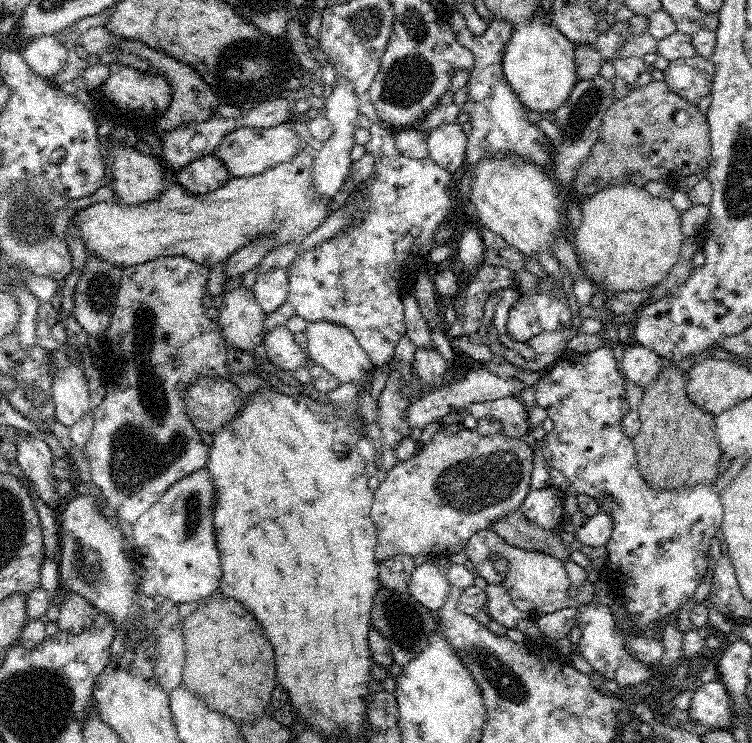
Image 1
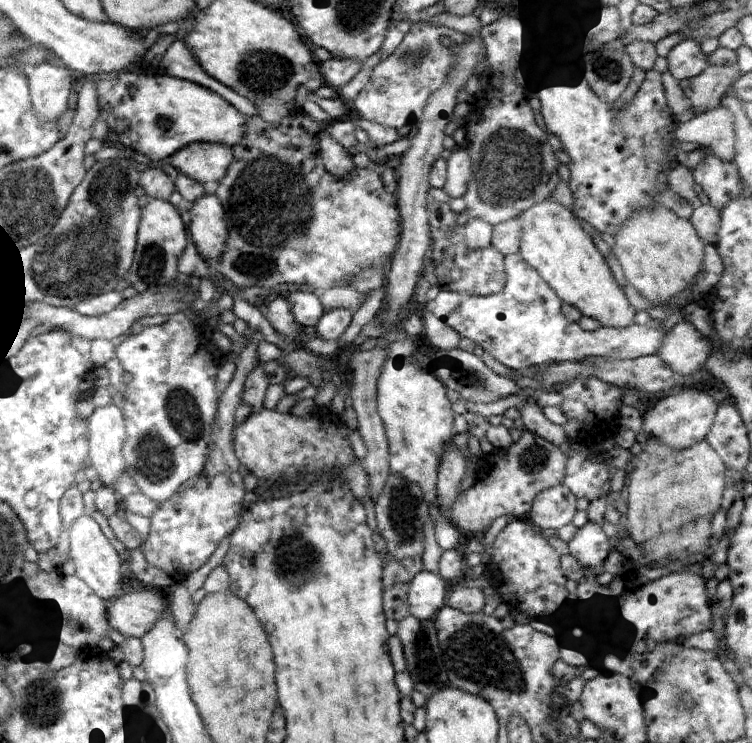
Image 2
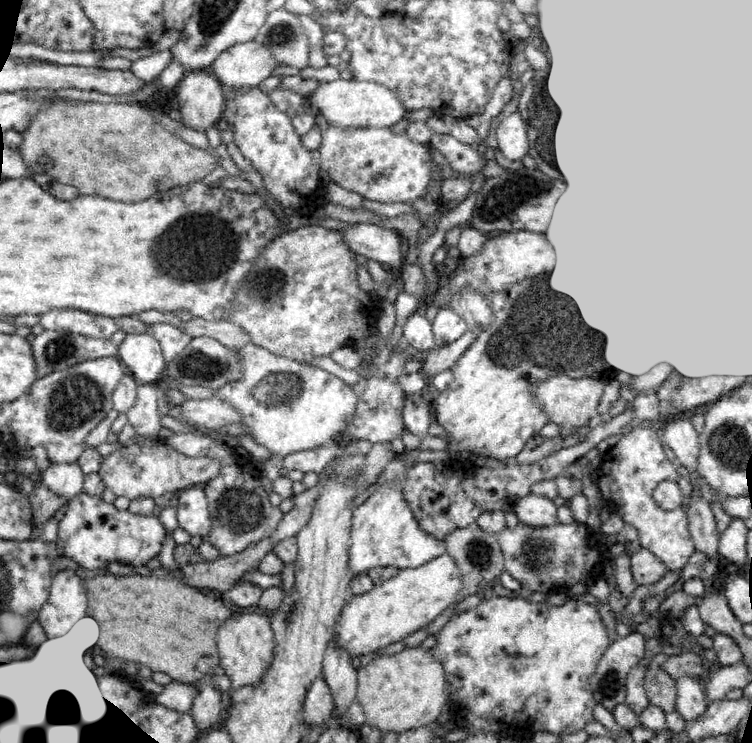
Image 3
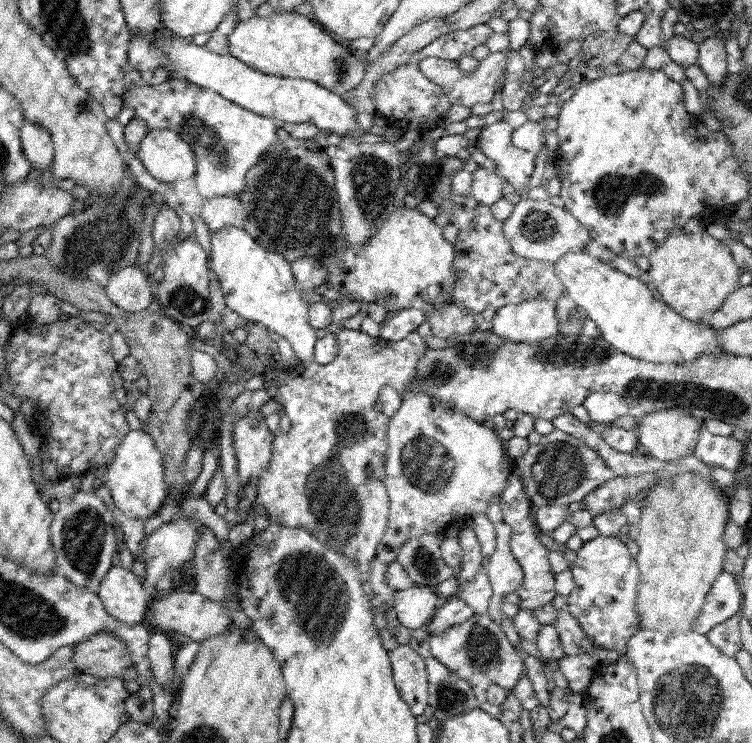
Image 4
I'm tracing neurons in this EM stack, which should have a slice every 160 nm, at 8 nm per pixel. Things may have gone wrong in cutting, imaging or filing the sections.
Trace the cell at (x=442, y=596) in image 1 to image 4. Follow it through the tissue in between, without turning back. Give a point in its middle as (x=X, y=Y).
(x=414, y=606)

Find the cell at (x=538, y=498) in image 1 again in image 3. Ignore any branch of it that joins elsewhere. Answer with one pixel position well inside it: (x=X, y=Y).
(x=192, y=513)

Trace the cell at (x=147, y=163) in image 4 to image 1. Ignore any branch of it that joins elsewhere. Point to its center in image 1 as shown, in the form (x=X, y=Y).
(x=247, y=152)

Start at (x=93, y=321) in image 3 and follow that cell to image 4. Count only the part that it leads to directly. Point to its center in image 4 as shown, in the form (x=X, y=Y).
(x=409, y=671)

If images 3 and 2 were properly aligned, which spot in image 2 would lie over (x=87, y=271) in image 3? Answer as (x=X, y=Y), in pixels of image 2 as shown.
(x=354, y=677)

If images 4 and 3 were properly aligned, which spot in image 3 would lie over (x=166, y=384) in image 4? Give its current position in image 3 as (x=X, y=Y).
(x=418, y=165)

